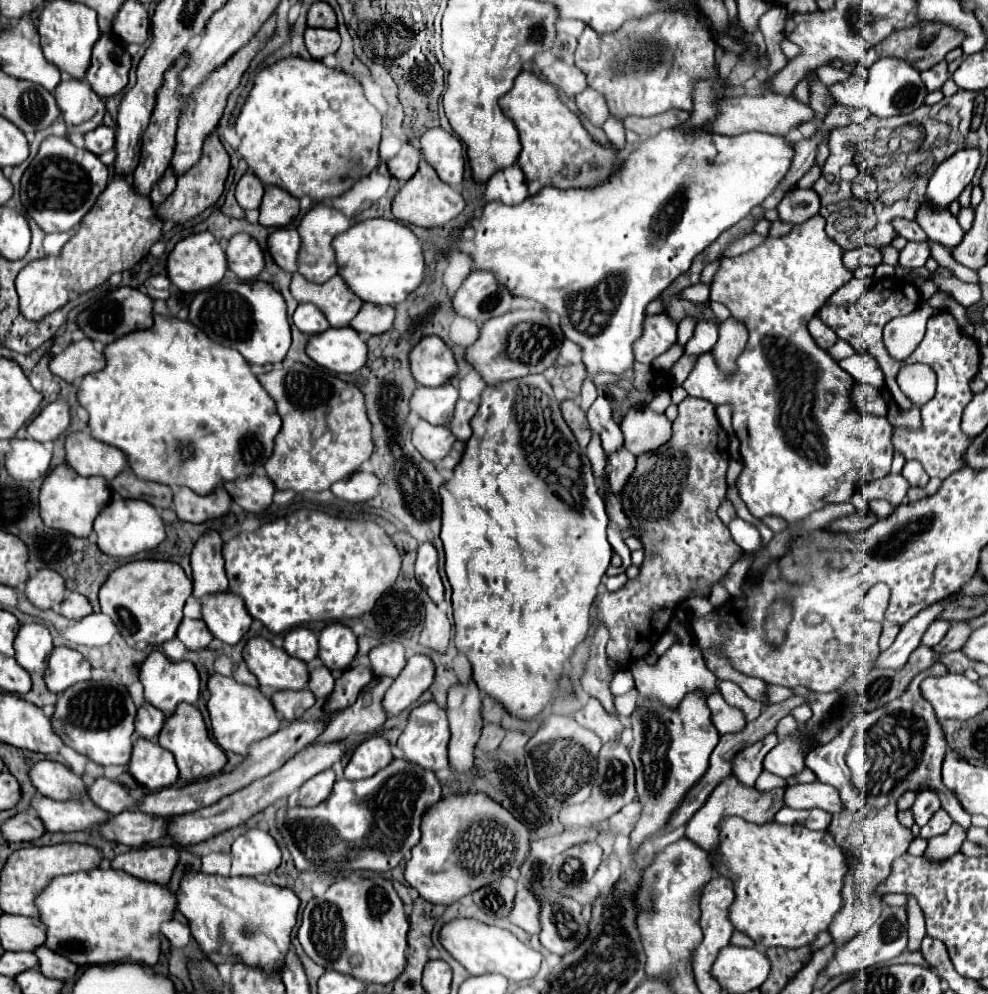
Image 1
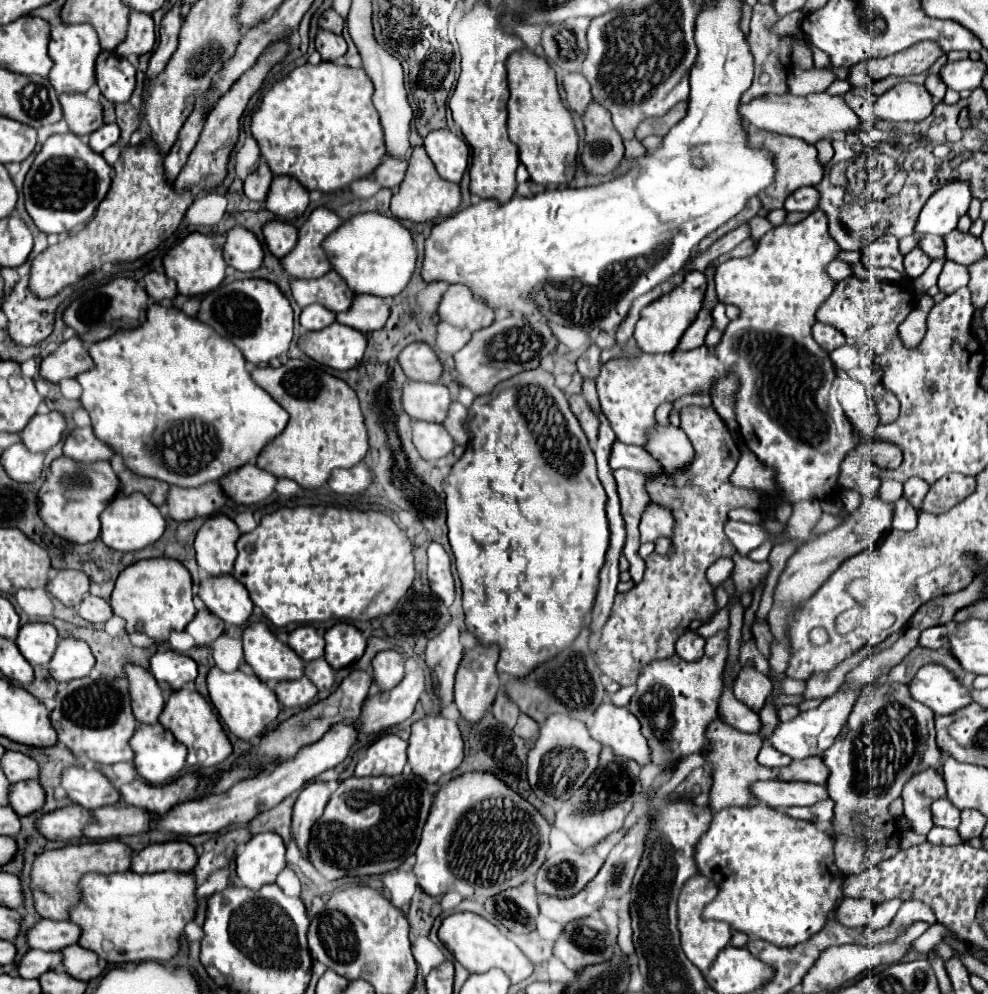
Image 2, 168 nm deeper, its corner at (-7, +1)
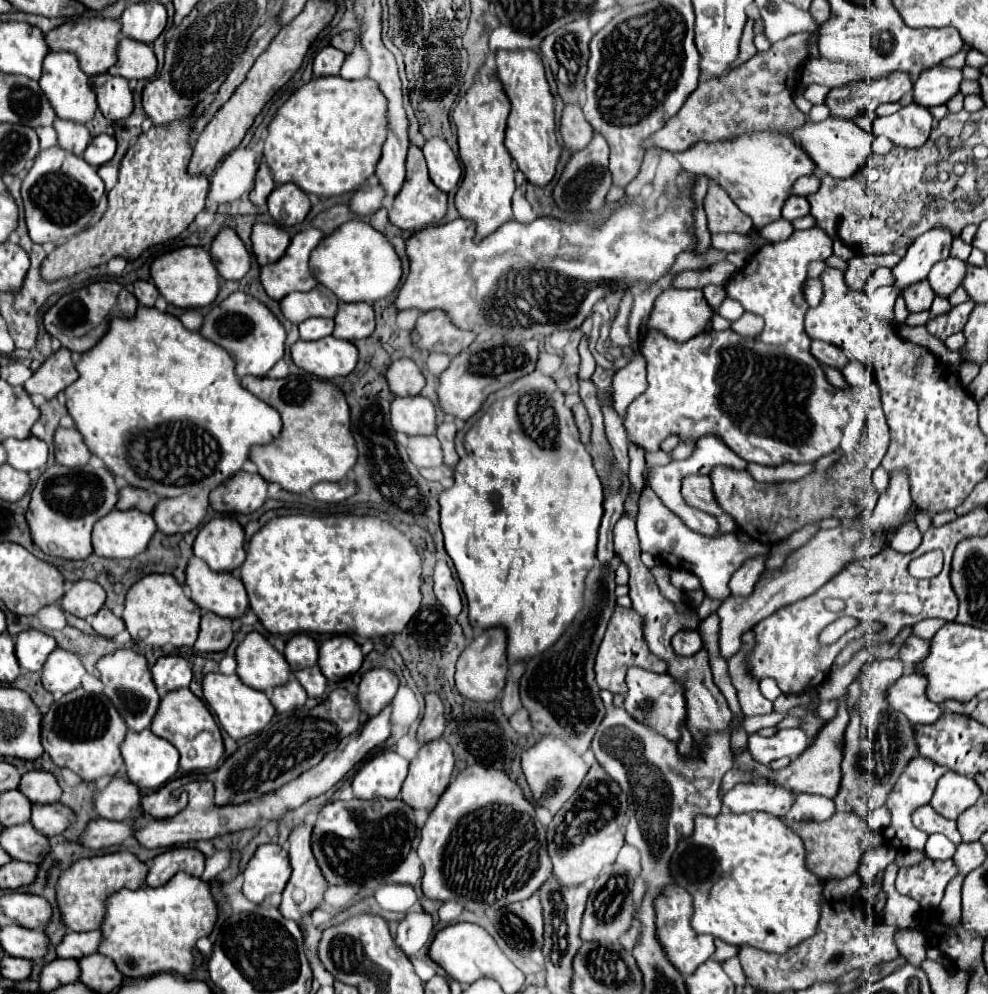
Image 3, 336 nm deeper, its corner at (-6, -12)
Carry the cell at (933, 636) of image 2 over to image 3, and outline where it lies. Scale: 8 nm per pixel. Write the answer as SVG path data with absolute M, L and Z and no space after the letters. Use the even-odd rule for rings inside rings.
M911 635L909 639L905 639L905 643L899 649L899 659L905 665L915 665L915 661L921 661L921 657L925 657L927 653L927 643L925 639L919 639L915 635Z

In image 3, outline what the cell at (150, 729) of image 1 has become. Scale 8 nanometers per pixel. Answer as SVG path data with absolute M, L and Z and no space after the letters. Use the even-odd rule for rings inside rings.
M117 649L115 653L101 657L95 667L101 675L99 679L103 683L103 695L107 695L111 699L111 703L115 705L115 709L119 711L119 715L123 717L127 727L131 731L147 729L151 725L151 719L159 705L159 693L155 689L147 659L139 653L135 653L133 649Z

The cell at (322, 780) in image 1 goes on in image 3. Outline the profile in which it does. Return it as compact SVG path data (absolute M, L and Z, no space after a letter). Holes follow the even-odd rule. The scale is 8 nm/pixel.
M299 825L289 835L289 855L291 855L293 873L283 891L283 901L279 907L279 911L283 913L285 919L291 919L299 925L299 929L303 931L303 937L305 937L305 917L311 915L319 907L319 903L323 901L323 893L327 891L327 881L321 875L321 869L311 853L311 829L313 829L311 825Z

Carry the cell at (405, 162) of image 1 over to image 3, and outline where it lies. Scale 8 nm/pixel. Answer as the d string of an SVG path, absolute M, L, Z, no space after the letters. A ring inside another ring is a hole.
M381 185L375 187L361 187L353 193L351 201L349 201L349 209L359 215L359 217L367 217L373 215L377 209L381 209L381 201L383 201L385 193L381 189Z

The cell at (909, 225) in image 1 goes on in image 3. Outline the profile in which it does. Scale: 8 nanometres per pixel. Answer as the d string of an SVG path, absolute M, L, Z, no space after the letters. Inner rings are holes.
M949 257L947 261L939 261L939 265L933 265L929 277L929 285L933 293L947 299L961 285L965 271L967 271L967 263L953 257Z

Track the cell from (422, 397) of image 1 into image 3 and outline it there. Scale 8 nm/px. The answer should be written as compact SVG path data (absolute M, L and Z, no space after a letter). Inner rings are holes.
M421 395L397 397L391 403L391 425L407 435L433 435L435 405Z

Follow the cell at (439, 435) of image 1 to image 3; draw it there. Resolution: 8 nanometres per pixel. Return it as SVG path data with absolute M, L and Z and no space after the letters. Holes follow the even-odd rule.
M435 435L409 437L407 453L409 453L409 459L417 467L437 467L437 465L443 463L441 445L439 445L439 439Z

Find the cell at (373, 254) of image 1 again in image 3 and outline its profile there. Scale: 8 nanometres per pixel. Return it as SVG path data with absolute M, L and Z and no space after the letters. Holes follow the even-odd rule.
M353 219L319 241L319 245L311 253L311 273L315 273L315 279L321 285L329 287L341 301L363 301L373 305L377 299L393 293L393 289L399 285L401 261L383 233L379 233L365 221Z

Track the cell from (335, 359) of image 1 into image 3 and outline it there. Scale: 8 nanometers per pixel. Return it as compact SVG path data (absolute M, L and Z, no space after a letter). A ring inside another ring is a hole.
M333 335L327 339L319 339L319 341L297 341L291 345L291 357L293 363L307 371L313 373L321 379L333 379L333 377L345 377L349 375L355 365L357 365L357 349L351 341L343 341L343 339L335 339Z

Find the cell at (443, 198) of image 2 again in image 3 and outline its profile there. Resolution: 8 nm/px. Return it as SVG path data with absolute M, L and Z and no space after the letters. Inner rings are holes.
M411 143L409 155L407 155L407 179L405 179L403 189L395 197L395 203L389 211L389 221L393 225L397 225L399 229L417 231L417 229L423 229L423 227L433 225L433 223L437 225L443 219L445 211L447 211L447 195L431 183L429 173L427 173L427 165L425 165L425 157L423 157L421 149Z

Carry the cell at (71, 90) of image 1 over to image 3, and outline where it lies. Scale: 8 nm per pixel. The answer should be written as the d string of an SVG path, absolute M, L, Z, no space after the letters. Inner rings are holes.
M55 119L53 127L57 131L57 141L65 151L69 151L73 155L83 155L83 151L87 149L87 145L91 141L91 135L85 125L75 125L73 121Z

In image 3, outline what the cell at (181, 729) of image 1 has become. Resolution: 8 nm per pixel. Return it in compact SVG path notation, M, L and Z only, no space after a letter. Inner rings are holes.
M189 689L171 691L161 699L157 713L153 717L153 723L151 723L151 731L157 737L163 737L171 745L175 745L175 749L181 755L179 765L185 773L191 773L197 769L213 769L223 755L221 731L219 731L213 715L205 707L205 703L199 697L195 697Z

